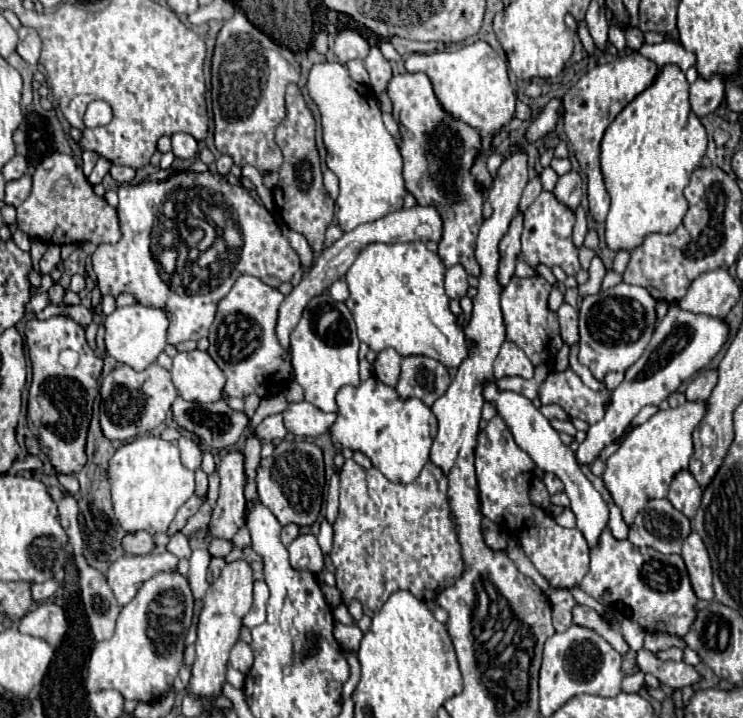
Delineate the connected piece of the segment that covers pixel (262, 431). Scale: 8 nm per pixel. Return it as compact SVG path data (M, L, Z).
M273 414L273 416L267 416L257 428L255 428L257 436L261 440L271 440L271 442L277 442L277 440L283 440L287 436L287 428L283 424L283 416L281 414Z

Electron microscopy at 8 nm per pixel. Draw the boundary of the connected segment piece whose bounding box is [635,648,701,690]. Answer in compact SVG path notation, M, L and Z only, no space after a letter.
M641 648L637 658L635 658L635 664L639 666L641 672L649 672L653 674L661 684L669 686L669 688L685 688L685 686L693 686L697 682L701 682L701 674L685 664L685 662L673 662L673 660L661 660L657 658L653 652Z

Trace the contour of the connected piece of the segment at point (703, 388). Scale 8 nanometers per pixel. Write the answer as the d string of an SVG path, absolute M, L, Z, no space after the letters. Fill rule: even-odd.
M703 370L697 374L697 378L693 378L685 396L687 396L687 400L703 400L705 402L711 396L715 384L717 384L717 370Z

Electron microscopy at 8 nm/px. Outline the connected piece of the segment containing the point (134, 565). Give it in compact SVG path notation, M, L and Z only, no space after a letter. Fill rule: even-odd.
M171 552L147 554L147 556L121 556L109 566L107 582L115 592L119 606L131 602L139 590L139 586L163 570L175 570L177 556Z

